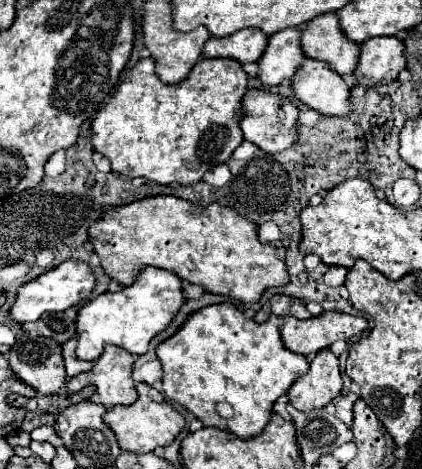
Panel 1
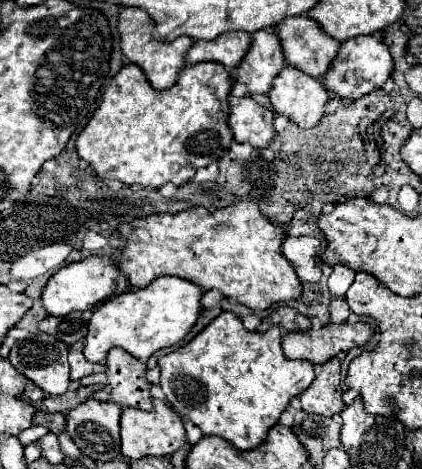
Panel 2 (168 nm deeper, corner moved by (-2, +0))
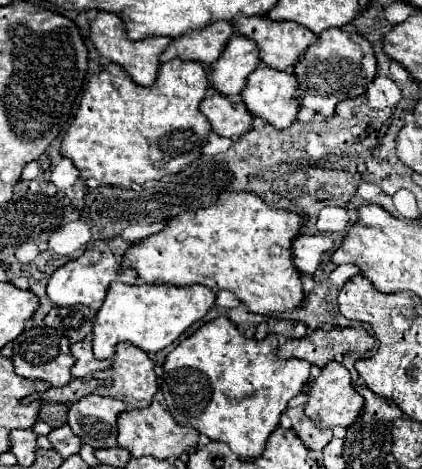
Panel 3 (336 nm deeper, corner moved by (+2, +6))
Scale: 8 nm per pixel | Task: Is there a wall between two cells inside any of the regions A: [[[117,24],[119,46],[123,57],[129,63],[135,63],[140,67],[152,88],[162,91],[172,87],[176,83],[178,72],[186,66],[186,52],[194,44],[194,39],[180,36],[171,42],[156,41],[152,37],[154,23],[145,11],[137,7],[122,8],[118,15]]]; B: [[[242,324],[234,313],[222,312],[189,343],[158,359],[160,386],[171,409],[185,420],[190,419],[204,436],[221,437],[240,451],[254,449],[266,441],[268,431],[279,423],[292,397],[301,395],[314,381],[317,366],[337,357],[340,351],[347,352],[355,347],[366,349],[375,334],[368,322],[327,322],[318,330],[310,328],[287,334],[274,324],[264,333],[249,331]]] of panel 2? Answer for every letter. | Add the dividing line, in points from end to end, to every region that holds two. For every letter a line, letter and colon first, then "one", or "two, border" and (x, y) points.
A: one
B: two, border (283, 334), (280, 345), (283, 354), (287, 358), (305, 359), (316, 366)

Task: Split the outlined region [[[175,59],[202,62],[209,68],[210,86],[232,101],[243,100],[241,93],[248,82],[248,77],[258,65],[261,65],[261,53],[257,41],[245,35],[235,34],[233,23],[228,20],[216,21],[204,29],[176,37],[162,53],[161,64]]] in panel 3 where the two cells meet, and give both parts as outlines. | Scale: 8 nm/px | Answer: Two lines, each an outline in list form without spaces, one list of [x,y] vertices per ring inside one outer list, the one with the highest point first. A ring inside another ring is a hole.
[[[221,20],[176,37],[161,55],[161,64],[170,60],[200,61],[210,68],[222,55],[228,40],[235,35],[233,23]]]
[[[235,34],[209,68],[210,86],[232,101],[243,100],[242,90],[258,65],[261,65],[261,53],[257,41]]]

